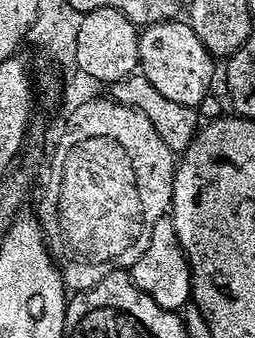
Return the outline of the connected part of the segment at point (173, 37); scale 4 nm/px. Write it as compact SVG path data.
M175 18L159 24L145 25L138 33L138 62L141 75L146 76L148 82L152 82L152 86L156 86L156 90L160 90L160 94L164 94L164 98L168 98L172 102L180 102L180 106L197 109L198 103L205 98L206 91L210 88L210 79L214 76L216 60L210 55L204 42L200 42L200 38L196 38L189 23L182 21L181 24L180 21L181 19Z

